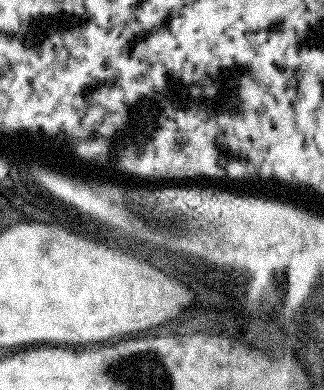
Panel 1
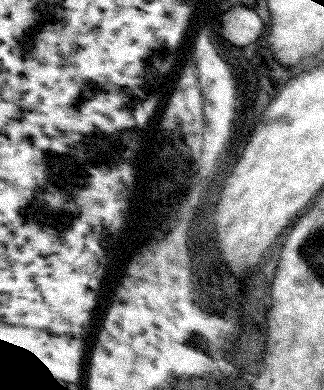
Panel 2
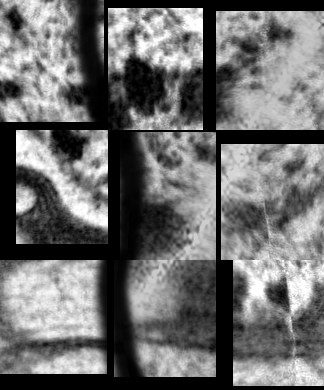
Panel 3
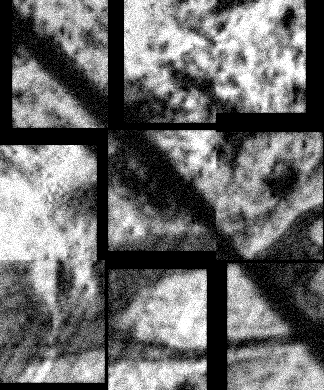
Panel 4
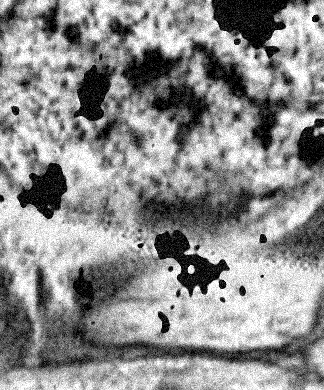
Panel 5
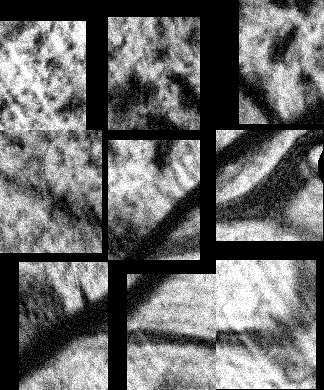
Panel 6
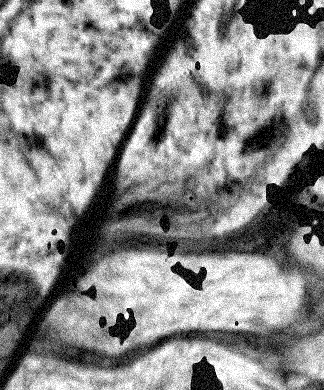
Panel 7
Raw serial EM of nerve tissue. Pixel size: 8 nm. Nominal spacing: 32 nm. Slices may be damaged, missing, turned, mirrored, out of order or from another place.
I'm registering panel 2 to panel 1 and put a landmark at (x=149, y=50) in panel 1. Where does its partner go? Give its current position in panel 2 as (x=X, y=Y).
(x=30, y=127)

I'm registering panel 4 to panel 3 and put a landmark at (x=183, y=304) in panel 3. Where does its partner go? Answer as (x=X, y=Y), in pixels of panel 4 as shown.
(x=133, y=322)

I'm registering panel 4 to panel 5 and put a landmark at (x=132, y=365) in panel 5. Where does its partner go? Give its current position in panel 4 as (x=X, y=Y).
(x=149, y=366)

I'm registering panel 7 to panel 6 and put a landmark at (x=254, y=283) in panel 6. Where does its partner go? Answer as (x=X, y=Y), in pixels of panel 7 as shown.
(x=257, y=296)

